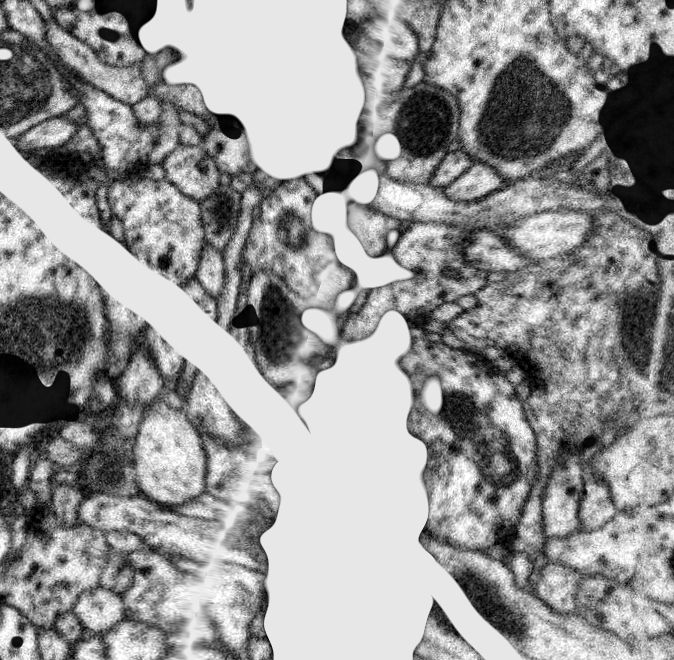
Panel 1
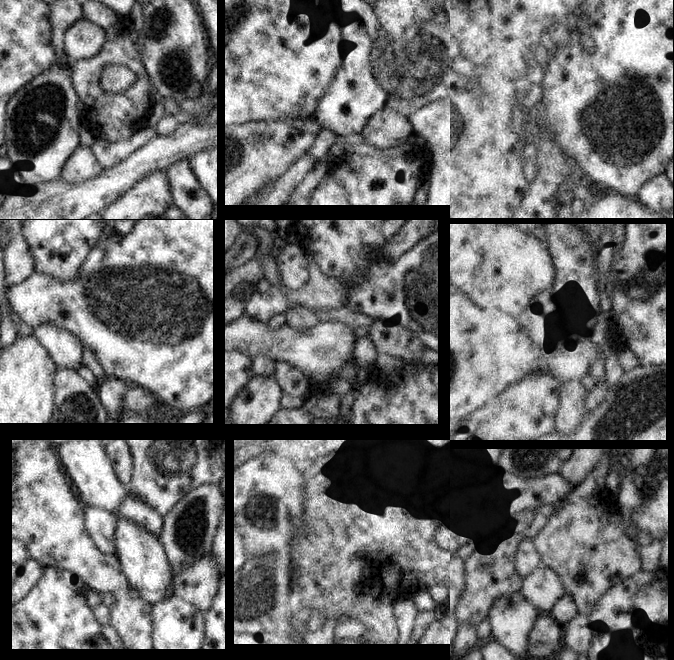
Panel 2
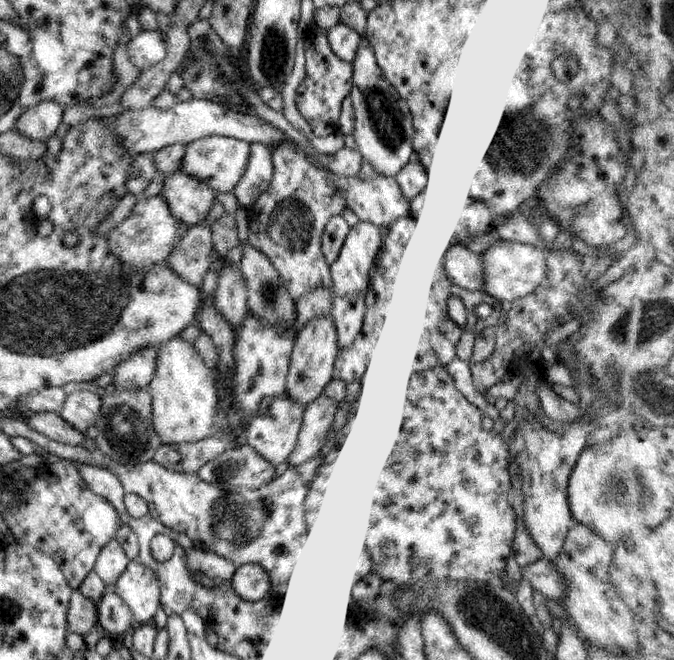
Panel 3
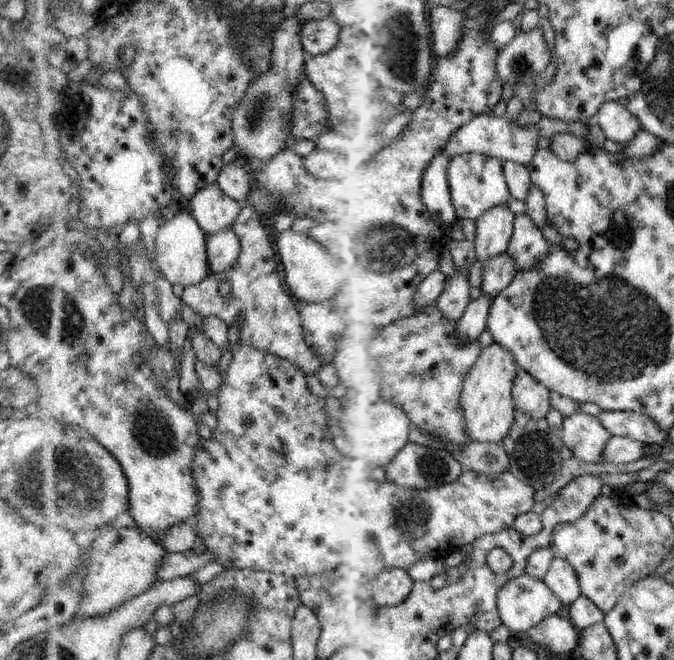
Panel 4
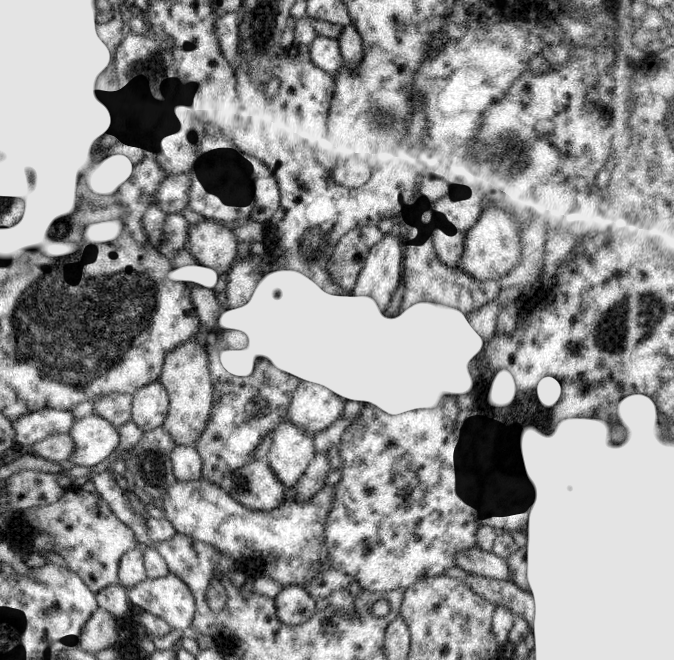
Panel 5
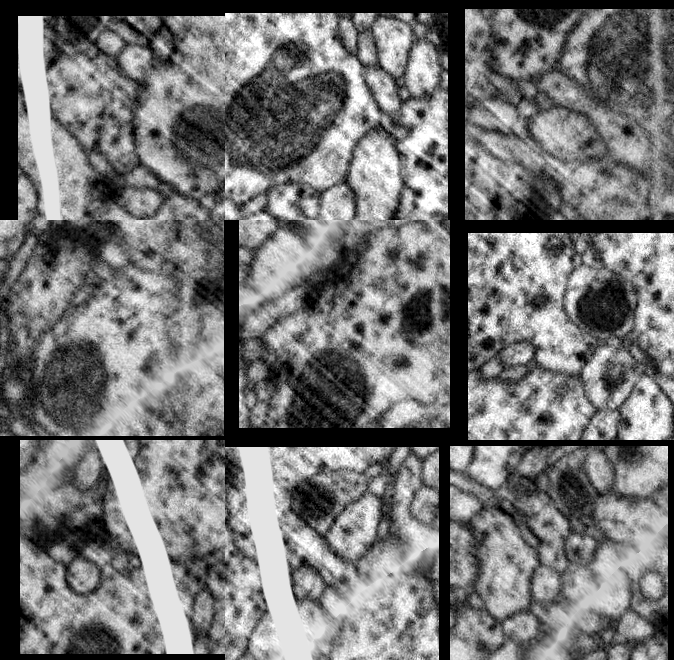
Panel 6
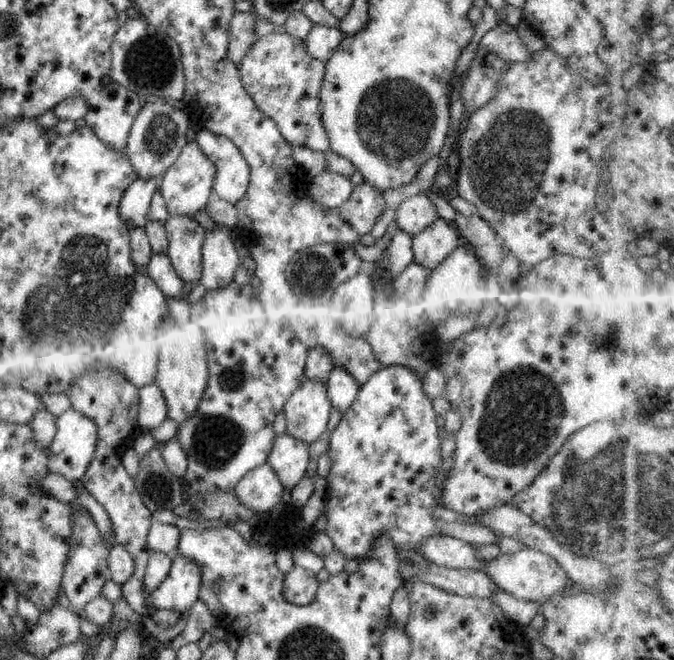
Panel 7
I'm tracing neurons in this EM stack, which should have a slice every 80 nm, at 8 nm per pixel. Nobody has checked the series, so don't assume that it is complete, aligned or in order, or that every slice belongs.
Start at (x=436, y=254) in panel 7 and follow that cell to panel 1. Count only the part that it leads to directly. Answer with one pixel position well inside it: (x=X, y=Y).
(x=475, y=183)

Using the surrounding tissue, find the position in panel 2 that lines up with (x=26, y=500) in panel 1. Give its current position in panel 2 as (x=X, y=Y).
(x=609, y=476)

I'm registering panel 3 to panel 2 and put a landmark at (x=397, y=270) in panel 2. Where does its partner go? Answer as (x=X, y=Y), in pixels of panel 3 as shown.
(x=28, y=54)

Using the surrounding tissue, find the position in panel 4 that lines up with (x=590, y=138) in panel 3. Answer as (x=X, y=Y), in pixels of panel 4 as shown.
(x=106, y=125)

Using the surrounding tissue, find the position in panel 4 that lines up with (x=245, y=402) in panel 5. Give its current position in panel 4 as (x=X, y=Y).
(x=431, y=392)

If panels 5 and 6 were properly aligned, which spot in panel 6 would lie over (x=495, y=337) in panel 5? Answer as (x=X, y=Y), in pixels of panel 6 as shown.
(x=301, y=317)

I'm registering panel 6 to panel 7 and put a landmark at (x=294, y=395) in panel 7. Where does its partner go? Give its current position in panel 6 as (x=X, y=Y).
(x=258, y=632)

